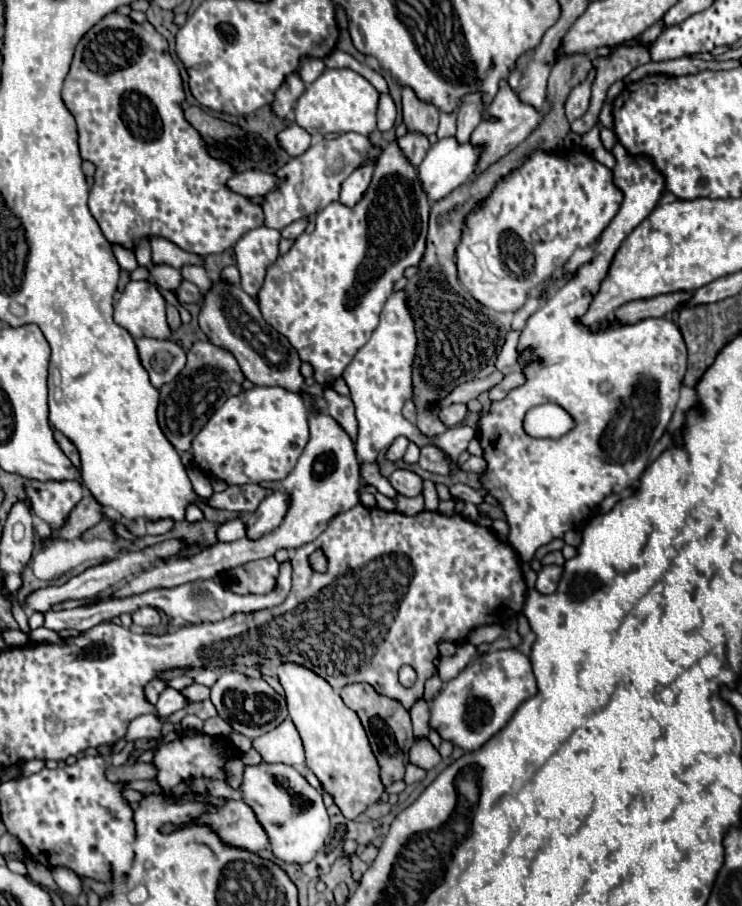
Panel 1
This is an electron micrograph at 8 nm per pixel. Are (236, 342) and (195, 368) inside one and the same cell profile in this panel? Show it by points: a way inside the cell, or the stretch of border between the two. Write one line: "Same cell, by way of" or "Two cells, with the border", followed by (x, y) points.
Two cells, with the border (209, 339), (213, 344), (221, 348), (228, 348), (229, 352), (233, 353), (246, 379)

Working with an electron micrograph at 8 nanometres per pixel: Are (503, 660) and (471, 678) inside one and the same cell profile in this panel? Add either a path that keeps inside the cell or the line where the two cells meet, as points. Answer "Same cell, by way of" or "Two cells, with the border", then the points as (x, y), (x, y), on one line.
Same cell, by way of (481, 660)

